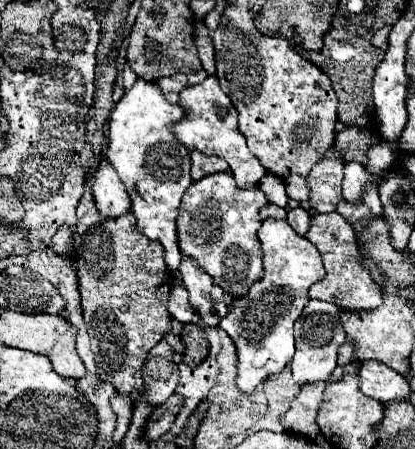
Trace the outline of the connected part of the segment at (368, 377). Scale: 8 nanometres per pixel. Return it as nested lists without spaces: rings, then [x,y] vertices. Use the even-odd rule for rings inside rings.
[[[361,361],[359,363],[359,381],[361,391],[369,397],[375,397],[383,403],[391,401],[393,397],[385,397],[385,391],[393,385],[393,369],[379,361]],[[391,383],[391,385],[389,385]]]

